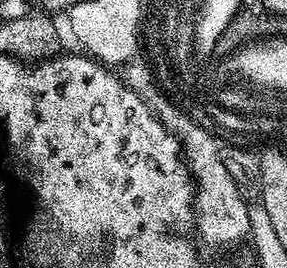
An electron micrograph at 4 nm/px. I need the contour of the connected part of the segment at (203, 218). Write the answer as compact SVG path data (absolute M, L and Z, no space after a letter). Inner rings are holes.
M146 64L131 65L125 74L125 80L144 101L148 102L157 114L163 126L170 129L179 139L183 151L183 160L187 162L191 174L193 188L195 190L195 229L198 240L212 245L215 249L223 249L226 245L235 245L239 240L248 236L247 228L247 205L239 194L240 182L227 169L224 154L219 154L220 138L205 126L197 124L183 111L183 109L164 104L155 100L155 92L151 86L151 71Z

